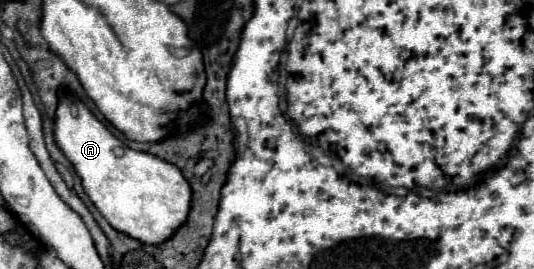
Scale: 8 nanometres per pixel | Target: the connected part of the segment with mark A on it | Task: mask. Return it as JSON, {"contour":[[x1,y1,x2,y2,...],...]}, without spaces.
{"contour":[[66,96,60,98,56,110,54,136,56,136,56,144,66,154,66,158,74,164,78,176,82,178,82,186,88,198,108,220,108,224,118,232,124,232,130,238,136,238,144,244,162,244,162,240,170,240,170,236,174,236,174,228,178,228,178,224,186,220,186,212,190,212,190,184,186,184,182,172,178,172,178,168,174,168,174,164,170,162,164,162,152,154,136,152,130,148,124,148,124,154,116,156,114,148,124,144,114,134,110,134,106,126,80,100,66,98]]}

